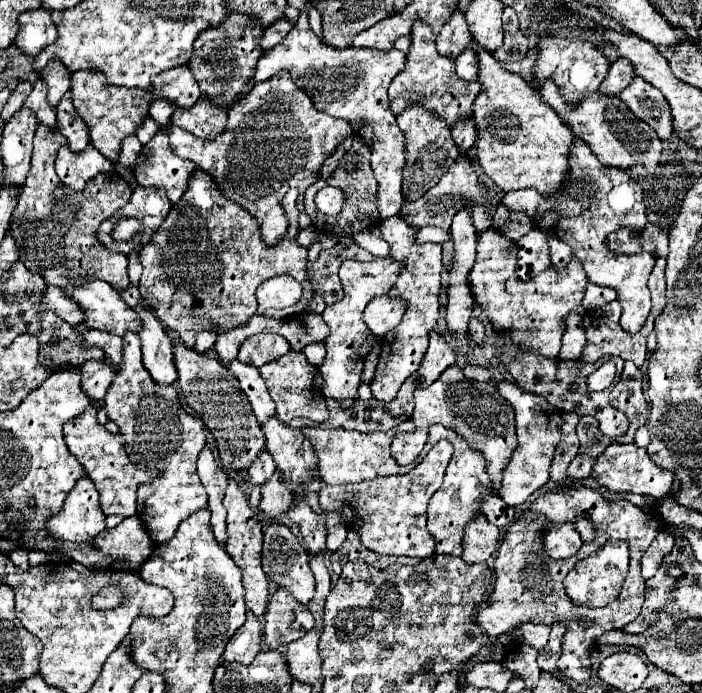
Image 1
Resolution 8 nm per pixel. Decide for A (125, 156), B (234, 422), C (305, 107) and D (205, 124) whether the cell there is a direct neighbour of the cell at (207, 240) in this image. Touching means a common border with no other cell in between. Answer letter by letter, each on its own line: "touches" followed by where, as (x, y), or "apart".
A: apart
B: touches (184, 344)
C: touches (253, 215)
D: apart

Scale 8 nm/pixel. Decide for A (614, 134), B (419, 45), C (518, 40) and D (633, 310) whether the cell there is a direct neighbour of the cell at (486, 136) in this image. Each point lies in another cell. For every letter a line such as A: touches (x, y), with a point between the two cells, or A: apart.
A: touches (554, 111)
B: touches (476, 98)
C: touches (497, 60)
D: touches (558, 188)

